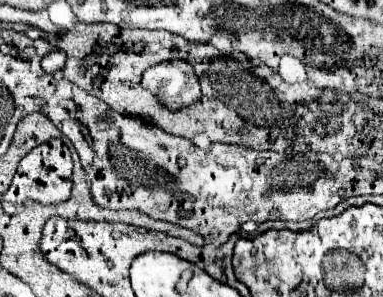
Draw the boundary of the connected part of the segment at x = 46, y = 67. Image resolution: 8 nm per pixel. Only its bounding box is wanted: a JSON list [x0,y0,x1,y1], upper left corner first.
[41,51,65,75]

